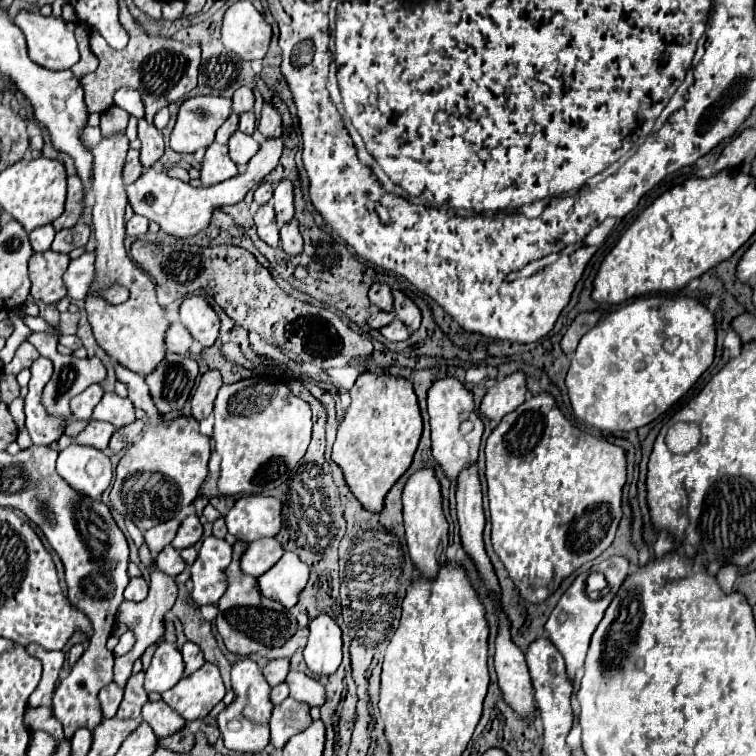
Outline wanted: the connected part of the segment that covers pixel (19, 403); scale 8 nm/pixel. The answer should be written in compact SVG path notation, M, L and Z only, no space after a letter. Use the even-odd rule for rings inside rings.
M16 399L12 405L8 405L8 409L10 409L10 415L12 415L16 427L24 429L24 401Z

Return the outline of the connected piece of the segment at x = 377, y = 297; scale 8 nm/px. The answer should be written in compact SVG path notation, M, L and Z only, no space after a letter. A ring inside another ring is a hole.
M374 283L368 291L368 299L372 305L376 305L378 309L390 313L392 311L392 295L390 295L390 287L382 285L382 283Z

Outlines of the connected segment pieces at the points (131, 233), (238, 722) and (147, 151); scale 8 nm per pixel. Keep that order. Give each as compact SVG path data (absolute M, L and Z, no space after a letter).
M134 215L128 223L126 223L126 235L128 237L140 237L148 231L148 219L140 217L140 215Z
M238 659L232 665L232 689L236 693L236 699L224 707L224 711L218 715L218 727L224 739L224 745L232 751L240 753L260 753L268 741L270 733L266 727L266 719L272 713L272 703L270 703L270 685L266 683L260 667L252 659Z
M144 119L138 121L138 139L142 141L140 161L148 169L164 155L164 139L162 133L154 125L148 125Z

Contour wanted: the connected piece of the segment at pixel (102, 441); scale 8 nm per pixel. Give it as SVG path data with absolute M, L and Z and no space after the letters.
M90 419L88 425L86 425L86 429L76 437L76 443L90 445L90 447L96 447L96 449L104 451L108 447L108 441L110 441L110 437L112 437L114 431L116 431L116 427L112 423Z

